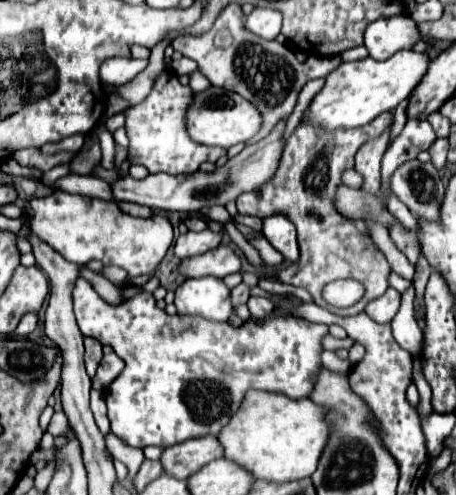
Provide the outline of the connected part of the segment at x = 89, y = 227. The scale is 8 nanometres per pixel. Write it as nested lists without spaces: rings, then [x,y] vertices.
[[[55,191],[45,199],[33,199],[31,207],[33,213],[29,219],[29,229],[67,261],[89,263],[97,259],[105,265],[117,263],[117,267],[129,273],[129,279],[151,275],[173,241],[173,229],[167,217],[159,213],[147,219],[131,217],[123,213],[117,203],[105,203],[101,199]]]

